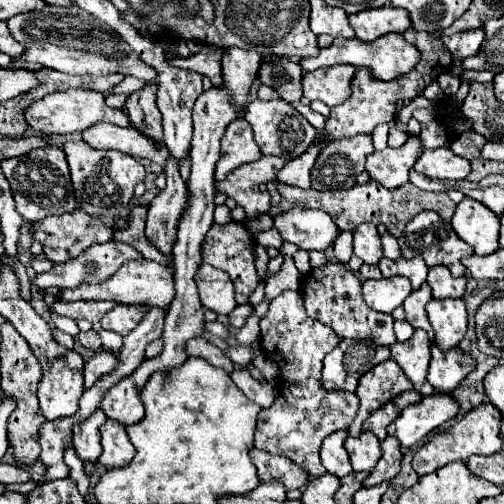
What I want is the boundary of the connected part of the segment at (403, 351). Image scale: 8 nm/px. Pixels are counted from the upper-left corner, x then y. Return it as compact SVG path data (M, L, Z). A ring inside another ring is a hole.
M415 330L407 342L393 344L391 358L403 368L415 390L419 390L423 396L431 396L435 392L435 388L427 382L427 368L431 360L431 342L427 332Z

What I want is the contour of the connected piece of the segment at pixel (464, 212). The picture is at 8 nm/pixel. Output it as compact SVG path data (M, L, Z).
M463 198L451 220L457 236L473 246L475 254L487 256L499 248L499 216L473 198Z

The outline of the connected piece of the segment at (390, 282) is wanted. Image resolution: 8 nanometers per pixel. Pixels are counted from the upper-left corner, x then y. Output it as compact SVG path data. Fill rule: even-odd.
M403 276L381 278L381 280L365 280L363 282L363 298L371 310L391 314L403 300L413 292L411 282Z

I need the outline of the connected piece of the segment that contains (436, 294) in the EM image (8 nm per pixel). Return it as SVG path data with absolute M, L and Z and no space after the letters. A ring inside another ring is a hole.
M433 266L429 268L429 276L427 276L427 284L433 290L433 298L443 300L443 298L461 298L465 292L465 284L467 278L453 278L451 272L445 266Z

